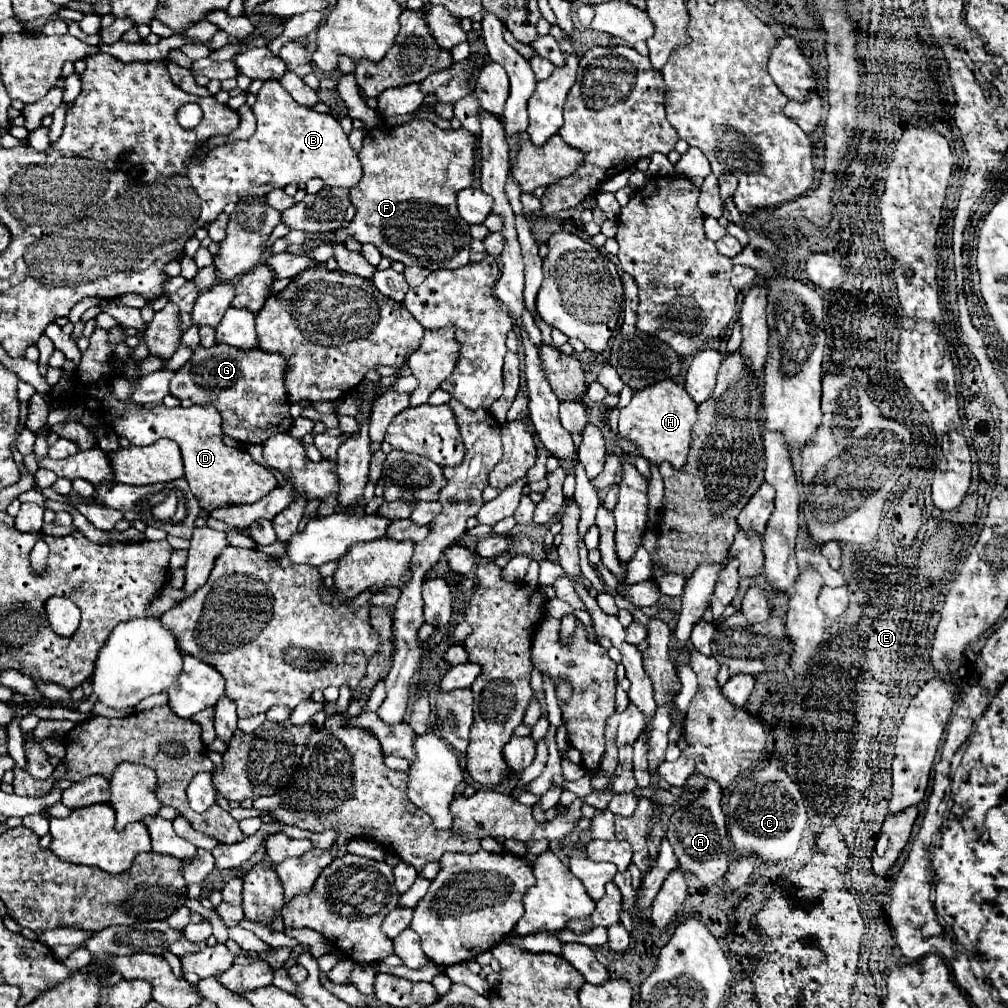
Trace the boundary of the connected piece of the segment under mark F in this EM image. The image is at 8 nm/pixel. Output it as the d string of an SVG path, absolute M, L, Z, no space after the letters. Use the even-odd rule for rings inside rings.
M413 119L405 125L377 125L369 129L363 139L363 149L359 159L363 165L363 179L357 187L349 191L349 199L357 213L349 227L343 229L345 239L353 237L361 245L375 245L383 257L391 261L401 261L403 265L421 265L435 269L459 269L469 263L471 235L469 223L465 223L457 211L457 193L473 185L477 139L467 129L443 131L431 121Z

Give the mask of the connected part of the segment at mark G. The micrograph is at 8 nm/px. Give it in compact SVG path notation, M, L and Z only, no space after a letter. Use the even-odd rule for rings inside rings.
M217 343L213 347L201 347L191 357L191 371L179 369L171 381L171 395L177 399L191 399L193 403L207 403L215 405L217 411L223 417L225 423L225 435L241 441L241 443L263 443L275 433L287 433L293 425L293 419L289 415L289 399L285 391L285 369L287 361L279 353L265 353L261 349L235 349L231 345ZM199 377L205 379L205 385L199 383Z

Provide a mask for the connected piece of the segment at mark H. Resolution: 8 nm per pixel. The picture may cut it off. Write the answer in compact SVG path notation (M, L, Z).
M675 381L655 383L653 387L645 387L645 391L635 393L631 403L621 409L619 435L633 441L637 453L649 463L661 465L663 461L667 461L675 469L681 469L687 461L695 419L697 405L693 403L693 399L689 399L689 393L681 385L677 385Z

